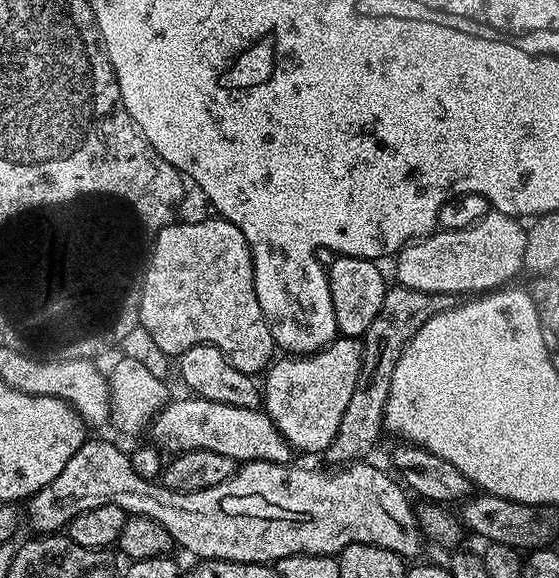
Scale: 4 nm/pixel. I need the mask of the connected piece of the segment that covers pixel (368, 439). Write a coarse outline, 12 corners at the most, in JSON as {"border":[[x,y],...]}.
{"border":[[388,287],[361,337],[357,386],[331,466],[362,461],[384,435],[393,370],[453,293]]}

